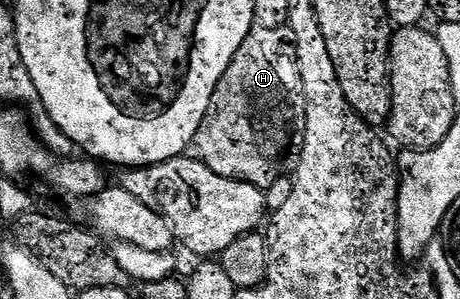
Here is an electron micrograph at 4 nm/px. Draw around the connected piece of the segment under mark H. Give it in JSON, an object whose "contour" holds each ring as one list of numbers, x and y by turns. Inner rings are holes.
{"contour":[[254,26,243,45,239,45,239,53,235,53,231,65,227,65,227,73,223,73,219,85,215,85,211,105,207,105,207,113,193,138,191,155,207,165,207,169,219,173,219,177,268,189,275,181,296,171,307,129,307,101,303,97,299,65,291,54,290,39,288,30]]}

